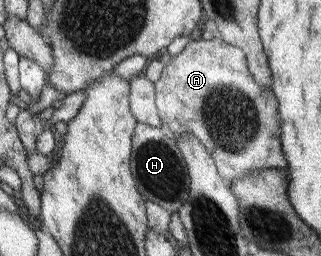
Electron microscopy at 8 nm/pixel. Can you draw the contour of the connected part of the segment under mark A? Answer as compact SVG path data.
M221 38L189 40L181 52L170 57L160 74L154 82L154 105L160 121L176 136L184 132L192 134L213 159L220 177L226 183L254 170L288 167L280 143L278 102L270 89L261 89L255 84L240 48L223 42Z

